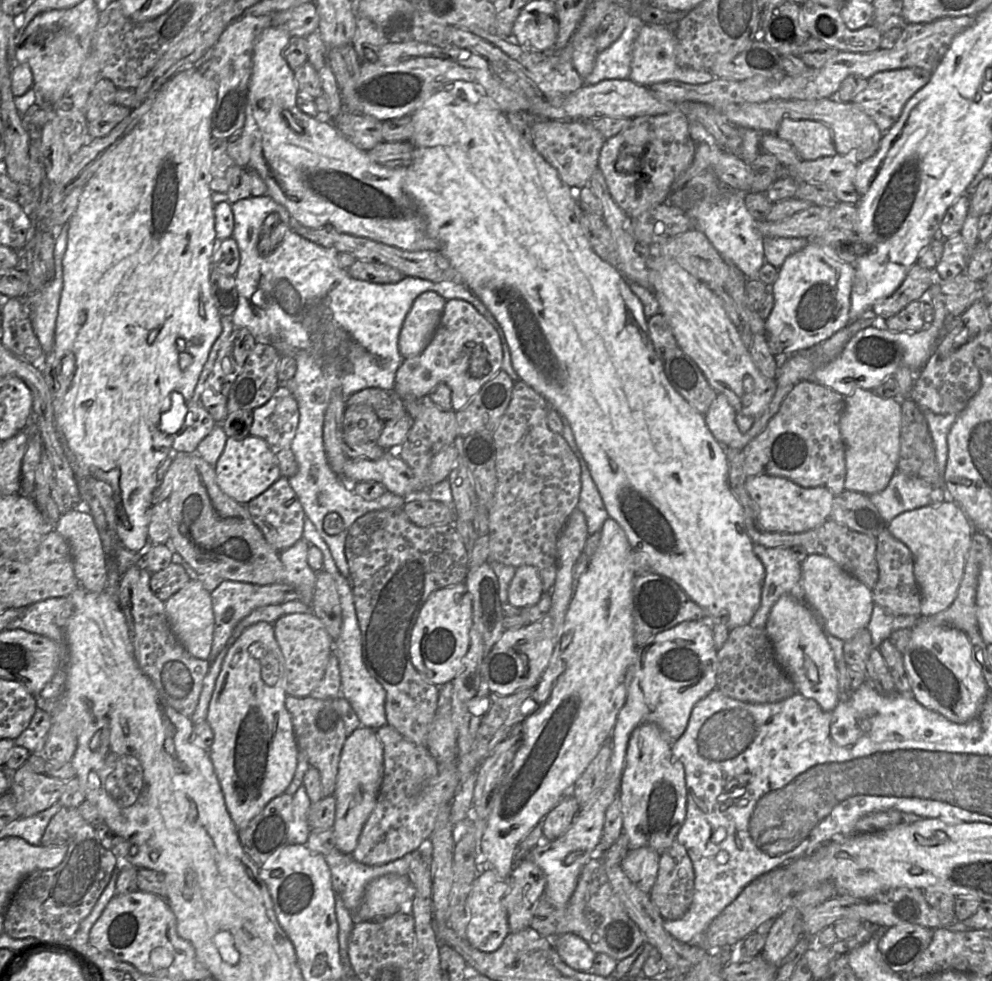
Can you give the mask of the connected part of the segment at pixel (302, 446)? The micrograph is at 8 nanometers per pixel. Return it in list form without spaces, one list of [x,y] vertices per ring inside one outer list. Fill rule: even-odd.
[[[251,196],[231,204],[234,216],[232,238],[236,241],[240,264],[235,274],[238,292],[238,306],[231,318],[222,316],[222,332],[214,342],[203,370],[200,383],[204,383],[213,370],[218,352],[228,344],[235,328],[246,328],[255,337],[257,343],[273,346],[283,356],[294,356],[297,370],[289,381],[292,395],[299,408],[299,424],[292,441],[292,451],[298,463],[298,472],[289,478],[290,485],[297,494],[306,517],[316,526],[317,531],[329,546],[335,564],[340,573],[350,578],[350,569],[345,554],[346,538],[354,522],[370,511],[402,508],[407,498],[386,491],[375,500],[365,500],[352,490],[358,482],[346,481],[338,476],[330,467],[323,443],[323,427],[326,410],[333,393],[339,390],[347,399],[363,389],[376,387],[384,390],[393,389],[396,372],[403,357],[399,351],[399,335],[406,315],[410,311],[415,299],[422,293],[435,291],[445,300],[462,299],[472,304],[495,329],[501,329],[495,317],[483,302],[462,283],[432,282],[430,280],[405,277],[397,283],[378,284],[351,277],[348,270],[338,264],[335,249],[317,245],[300,235],[288,231],[281,244],[267,255],[258,251],[261,228],[265,219],[277,213],[282,223],[289,226],[292,219],[286,208],[275,202],[270,196]]]

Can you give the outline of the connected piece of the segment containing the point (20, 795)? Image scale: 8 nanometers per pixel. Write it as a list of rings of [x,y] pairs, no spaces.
[[[24,763],[16,770],[9,787],[17,800],[19,817],[31,817],[53,806],[64,792],[66,782],[35,773]]]

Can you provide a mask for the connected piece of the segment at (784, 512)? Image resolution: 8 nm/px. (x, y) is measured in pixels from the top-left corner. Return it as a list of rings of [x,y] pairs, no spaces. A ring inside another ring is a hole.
[[[751,476],[745,481],[745,488],[758,510],[762,526],[772,532],[801,533],[822,525],[831,518],[835,495],[826,487],[802,487],[780,476]]]

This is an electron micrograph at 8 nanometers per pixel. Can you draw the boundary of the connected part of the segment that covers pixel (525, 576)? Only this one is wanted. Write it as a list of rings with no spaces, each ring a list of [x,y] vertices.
[[[530,565],[516,568],[508,588],[508,603],[519,609],[535,605],[543,591],[538,570]]]

